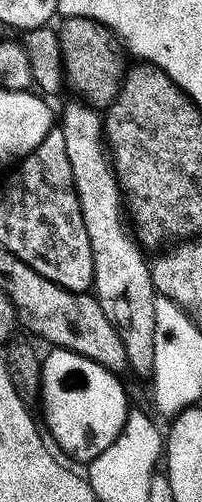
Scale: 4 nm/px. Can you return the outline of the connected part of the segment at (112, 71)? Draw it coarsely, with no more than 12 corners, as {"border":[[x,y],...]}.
{"border":[[67,16],[56,31],[65,83],[109,108],[128,56],[112,29]]}

